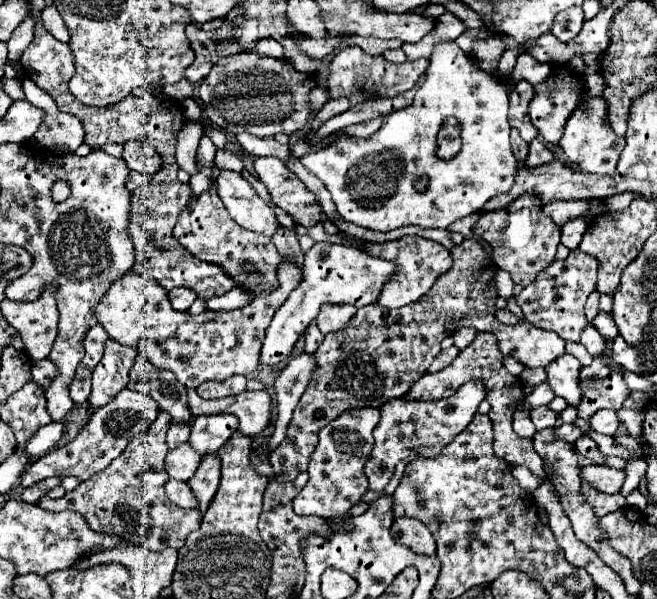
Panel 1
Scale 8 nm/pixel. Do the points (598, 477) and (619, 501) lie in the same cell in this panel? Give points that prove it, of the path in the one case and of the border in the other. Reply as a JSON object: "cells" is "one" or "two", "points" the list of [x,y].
{"cells":"two","points":[[582,482],[589,482],[598,492],[601,493],[619,493]]}

